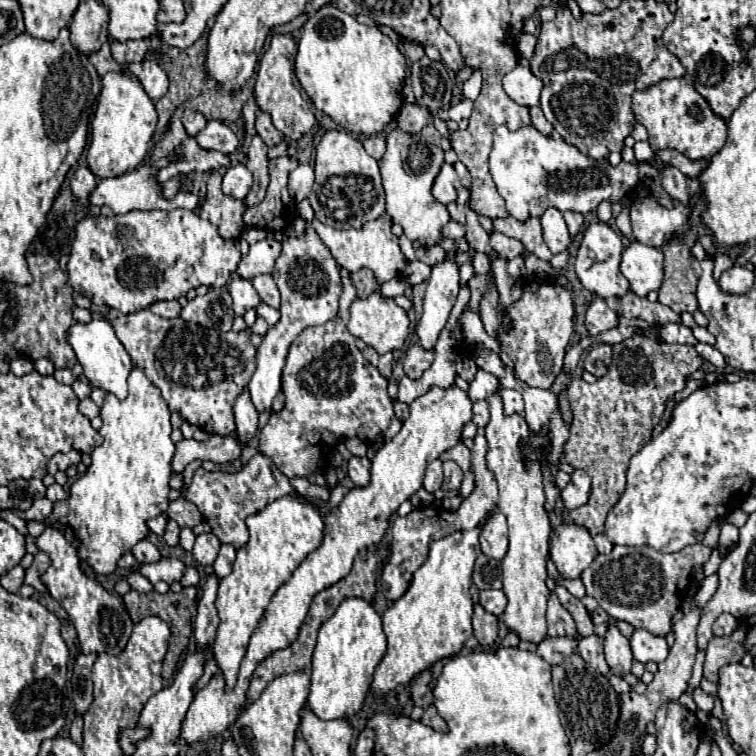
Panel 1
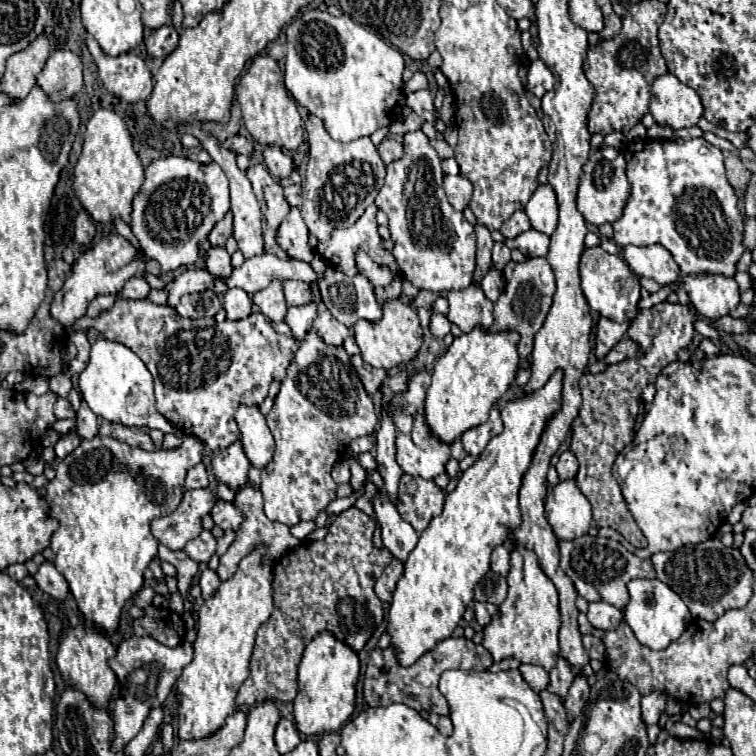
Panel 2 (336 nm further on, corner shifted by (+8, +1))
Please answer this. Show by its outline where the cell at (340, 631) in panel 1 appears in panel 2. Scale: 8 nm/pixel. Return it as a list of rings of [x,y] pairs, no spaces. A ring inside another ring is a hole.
[[[318,634],[304,650],[298,666],[298,696],[294,700],[294,720],[298,730],[312,738],[324,732],[336,732],[354,712],[356,682],[360,662],[352,648],[336,640],[332,634]]]

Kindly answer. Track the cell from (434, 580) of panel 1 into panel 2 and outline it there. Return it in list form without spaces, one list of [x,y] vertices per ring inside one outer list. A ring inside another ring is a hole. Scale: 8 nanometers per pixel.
[[[556,370],[544,388],[530,392],[528,396],[512,396],[508,404],[502,406],[500,416],[504,422],[504,430],[494,436],[478,460],[460,476],[458,486],[446,494],[444,510],[440,516],[432,518],[430,526],[420,534],[416,548],[410,552],[404,562],[404,574],[396,584],[394,602],[390,606],[390,624],[388,632],[392,636],[392,646],[396,648],[398,662],[402,666],[412,666],[424,652],[430,652],[440,640],[450,638],[452,630],[458,626],[466,604],[474,598],[474,588],[480,578],[490,570],[490,554],[498,544],[504,544],[508,536],[520,526],[520,508],[518,508],[518,490],[522,484],[522,476],[532,462],[532,452],[540,442],[544,432],[544,424],[556,414],[560,408],[560,392],[562,392],[562,372]]]

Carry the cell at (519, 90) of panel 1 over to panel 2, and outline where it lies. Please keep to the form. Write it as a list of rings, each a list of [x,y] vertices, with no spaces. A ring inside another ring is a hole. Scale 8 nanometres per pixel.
[[[540,58],[534,60],[532,66],[530,66],[530,70],[528,70],[528,90],[536,98],[542,98],[548,90],[552,90],[554,84],[556,84],[556,78],[548,70],[548,66]]]

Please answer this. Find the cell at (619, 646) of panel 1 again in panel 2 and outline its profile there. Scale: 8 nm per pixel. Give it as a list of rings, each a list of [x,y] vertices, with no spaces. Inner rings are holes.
[[[600,600],[600,602],[590,602],[590,608],[588,608],[588,620],[594,628],[600,628],[600,630],[614,630],[618,628],[618,624],[622,622],[624,614],[622,610],[618,610],[616,606]]]

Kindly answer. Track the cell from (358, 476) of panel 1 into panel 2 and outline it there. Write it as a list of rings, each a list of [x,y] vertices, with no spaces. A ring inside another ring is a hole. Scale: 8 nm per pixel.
[[[376,494],[374,510],[382,526],[382,540],[386,550],[392,554],[392,558],[404,562],[408,554],[414,550],[418,542],[418,534],[408,522],[402,520],[402,516],[396,512],[396,506],[382,494]]]

